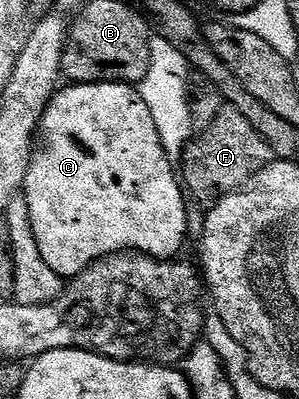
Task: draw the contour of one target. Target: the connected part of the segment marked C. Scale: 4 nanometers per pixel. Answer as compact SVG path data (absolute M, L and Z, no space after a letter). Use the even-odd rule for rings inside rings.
M76 83L64 87L55 90L46 111L42 114L42 120L38 122L37 134L40 138L33 148L30 164L26 169L26 179L22 182L21 194L26 201L30 228L36 237L38 256L56 274L63 277L81 275L85 267L92 265L104 255L137 253L151 255L154 259L177 256L177 251L186 239L186 203L182 200L184 191L180 186L175 164L167 157L164 145L160 145L160 133L156 133L156 125L152 125L152 113L148 113L148 105L144 105L141 94L129 83Z

